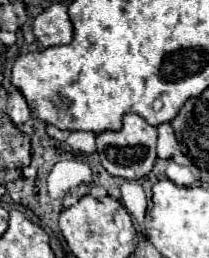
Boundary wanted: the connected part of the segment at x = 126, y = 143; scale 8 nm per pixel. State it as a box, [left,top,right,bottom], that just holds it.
[96,113,156,179]

